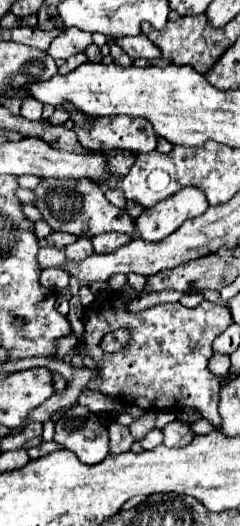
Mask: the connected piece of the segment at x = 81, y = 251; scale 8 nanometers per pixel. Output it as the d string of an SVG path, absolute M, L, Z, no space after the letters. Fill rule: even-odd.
M81 236L77 238L77 242L65 248L65 256L71 258L71 262L81 262L81 258L89 258L89 246L91 246L91 240L87 236Z

